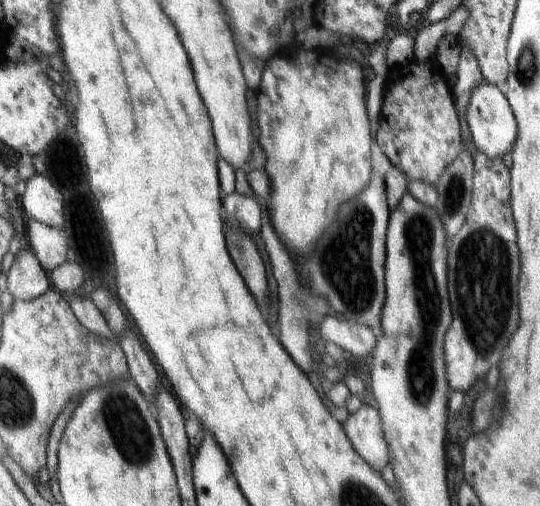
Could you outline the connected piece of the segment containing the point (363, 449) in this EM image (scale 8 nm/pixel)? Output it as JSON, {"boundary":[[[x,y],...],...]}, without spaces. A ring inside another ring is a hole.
{"boundary":[[[369,405],[350,413],[342,424],[354,450],[375,470],[390,464],[390,451],[383,433],[379,412]]]}

